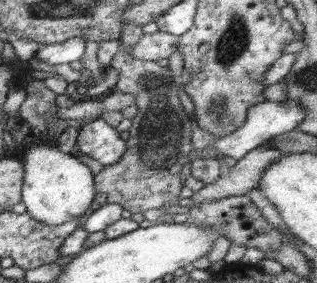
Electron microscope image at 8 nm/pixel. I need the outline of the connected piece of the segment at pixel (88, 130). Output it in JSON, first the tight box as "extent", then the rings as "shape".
{"extent":[77,118,127,166],"shape":[[[96,118],[80,128],[77,150],[98,160],[103,166],[120,162],[127,152],[126,142],[120,138],[120,132],[102,118]]]}

